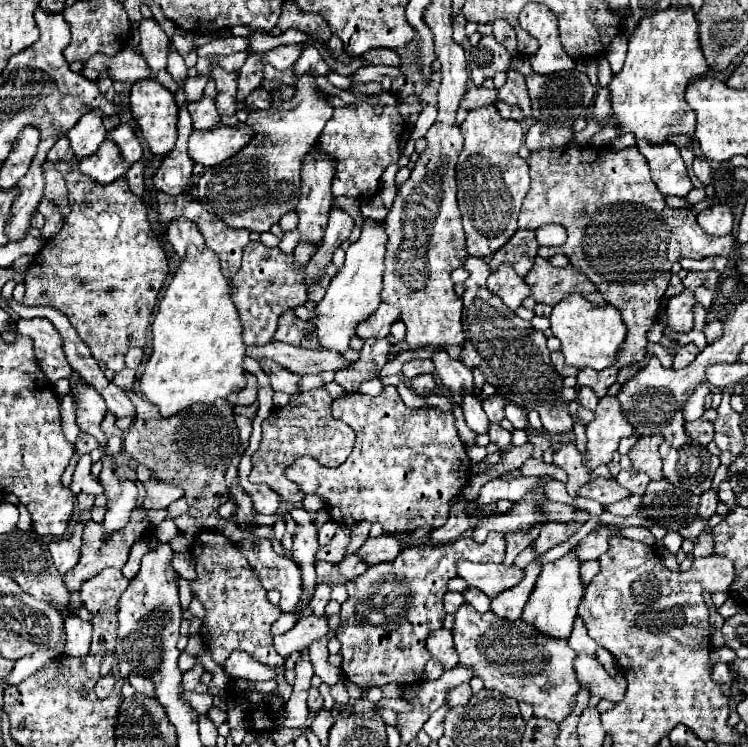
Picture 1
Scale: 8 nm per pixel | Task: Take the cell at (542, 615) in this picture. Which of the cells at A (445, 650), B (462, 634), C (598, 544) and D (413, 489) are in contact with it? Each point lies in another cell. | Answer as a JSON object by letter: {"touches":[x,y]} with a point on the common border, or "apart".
{"A":"apart","B":{"touches":[541,633]},"C":{"touches":[574,557]},"D":"apart"}

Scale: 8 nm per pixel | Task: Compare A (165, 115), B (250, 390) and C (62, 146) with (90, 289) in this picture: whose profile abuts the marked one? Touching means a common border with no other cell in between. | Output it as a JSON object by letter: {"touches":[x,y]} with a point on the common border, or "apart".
{"A":"apart","B":"apart","C":{"touches":[63,160]}}

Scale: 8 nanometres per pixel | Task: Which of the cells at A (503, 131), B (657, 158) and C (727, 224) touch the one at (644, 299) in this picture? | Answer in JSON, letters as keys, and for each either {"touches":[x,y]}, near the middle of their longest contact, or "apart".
{"A":{"touches":[526,192]},"B":{"touches":[649,171]},"C":{"touches":[709,233]}}

